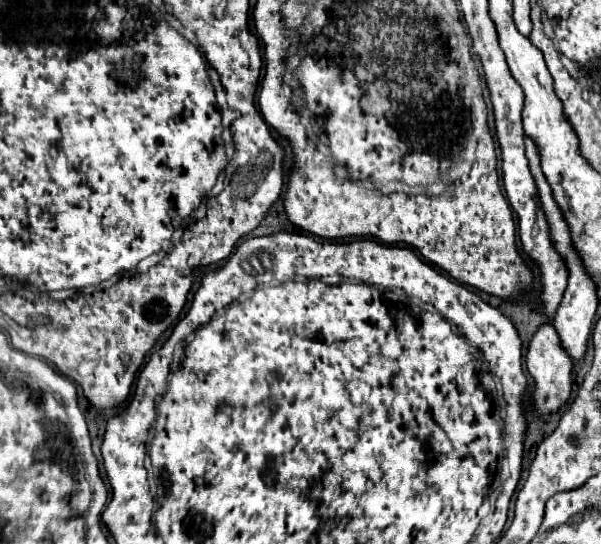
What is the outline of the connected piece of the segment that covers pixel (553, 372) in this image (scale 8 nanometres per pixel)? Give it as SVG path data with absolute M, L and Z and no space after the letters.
M545 323L539 327L535 337L529 343L529 351L525 357L525 365L529 375L535 379L535 389L531 393L531 407L537 417L547 419L549 415L557 413L571 395L571 363L569 355L561 351L561 343L557 343L557 333L553 331L551 323Z

